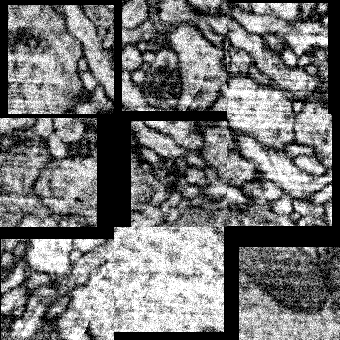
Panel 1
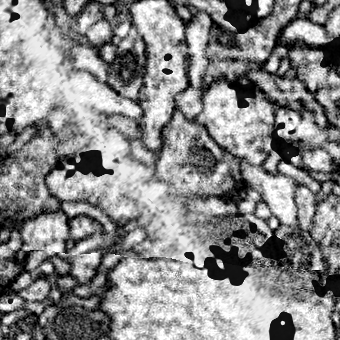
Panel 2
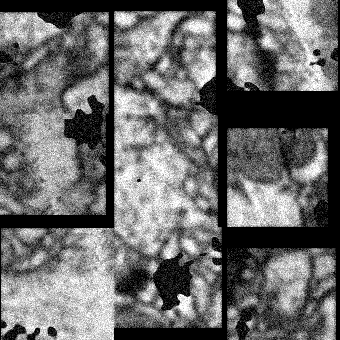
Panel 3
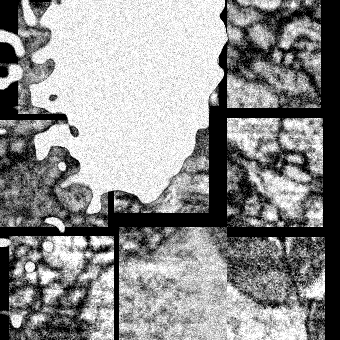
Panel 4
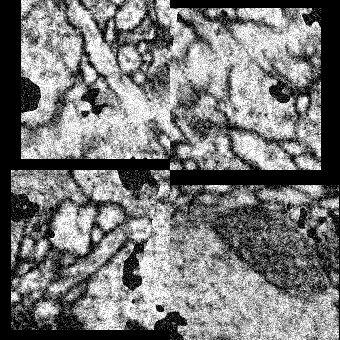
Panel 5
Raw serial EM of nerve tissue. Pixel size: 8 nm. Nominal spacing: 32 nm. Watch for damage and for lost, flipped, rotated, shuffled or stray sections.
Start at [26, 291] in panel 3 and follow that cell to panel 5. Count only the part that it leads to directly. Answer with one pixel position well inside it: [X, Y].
[211, 288]

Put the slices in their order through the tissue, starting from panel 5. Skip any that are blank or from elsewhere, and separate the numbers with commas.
5, 1, 4, 2, 3

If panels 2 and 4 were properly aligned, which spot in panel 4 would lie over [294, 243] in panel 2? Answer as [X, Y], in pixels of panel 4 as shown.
[303, 252]

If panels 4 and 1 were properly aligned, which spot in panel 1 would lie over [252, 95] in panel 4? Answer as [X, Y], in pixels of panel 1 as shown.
[266, 102]

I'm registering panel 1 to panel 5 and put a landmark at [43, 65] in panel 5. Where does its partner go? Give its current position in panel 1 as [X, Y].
[43, 72]

